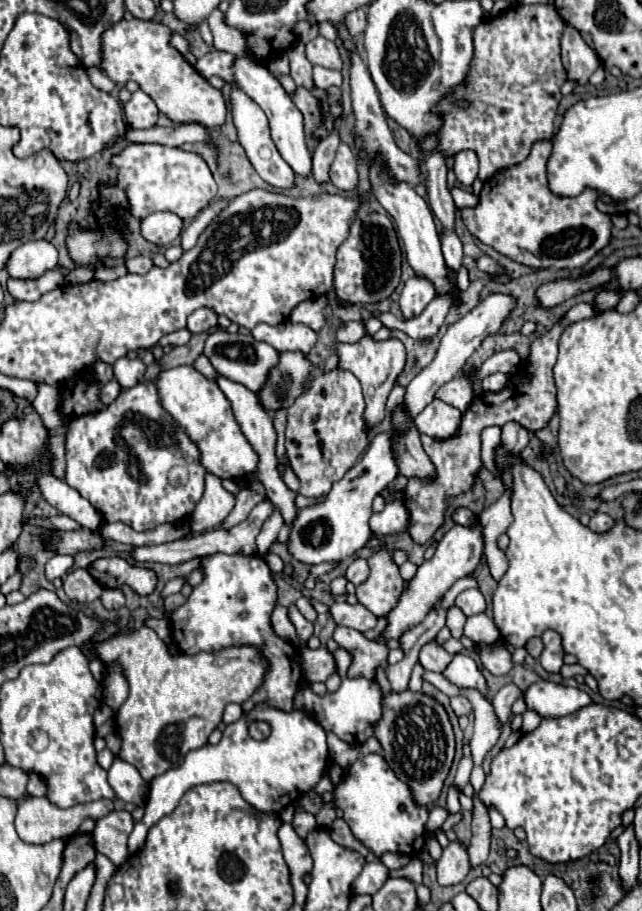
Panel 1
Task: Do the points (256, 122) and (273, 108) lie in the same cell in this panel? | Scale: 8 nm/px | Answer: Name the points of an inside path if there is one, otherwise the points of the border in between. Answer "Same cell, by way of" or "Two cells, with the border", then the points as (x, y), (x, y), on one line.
Two cells, with the border (232, 85), (238, 87), (248, 98), (251, 98), (262, 108), (268, 119), (270, 138), (280, 156), (294, 171), (296, 177)

